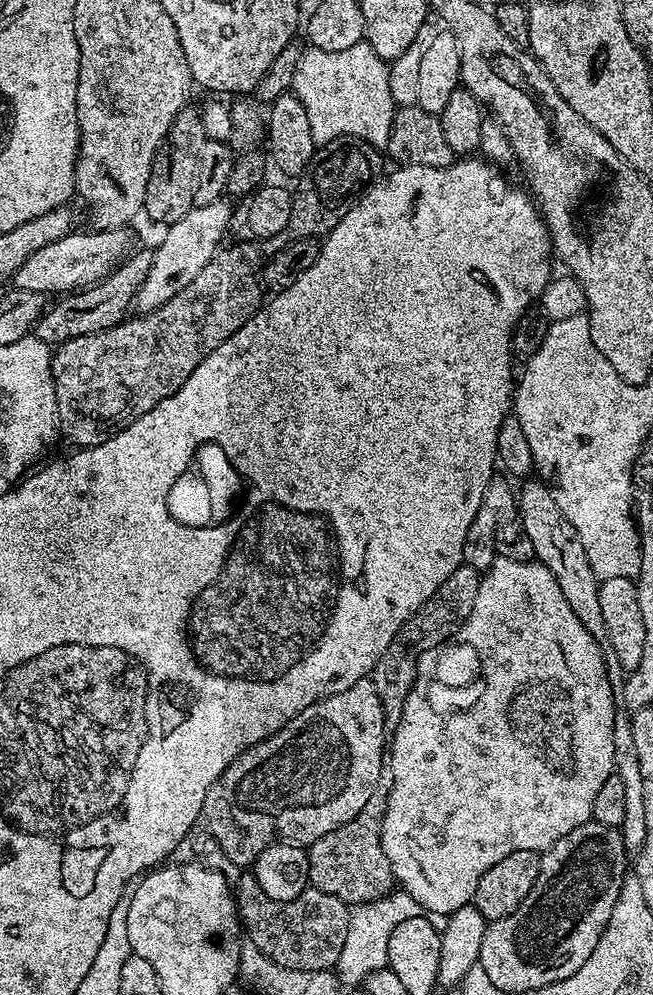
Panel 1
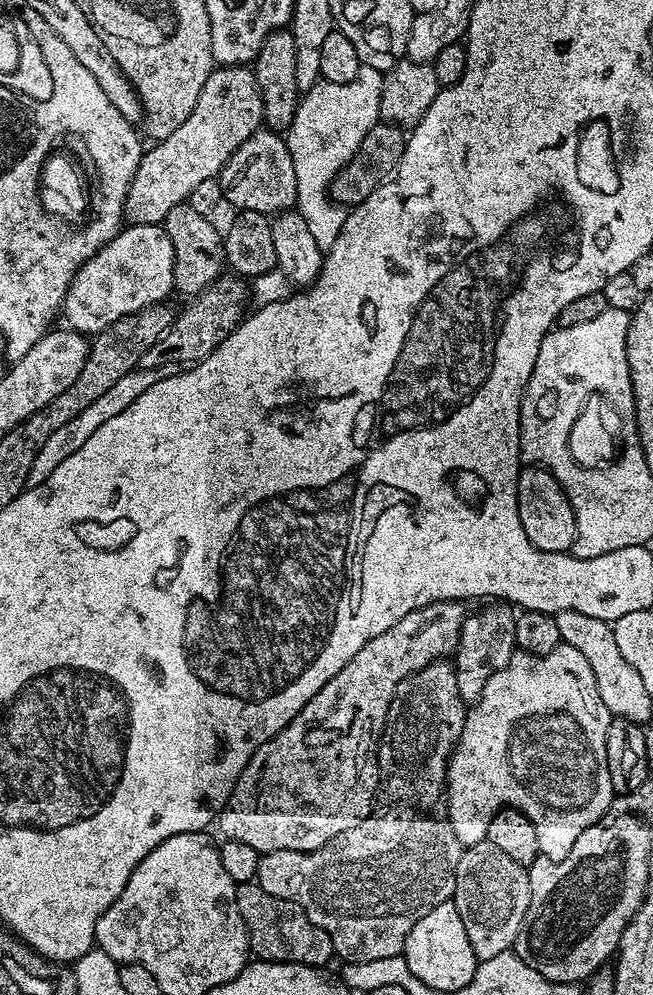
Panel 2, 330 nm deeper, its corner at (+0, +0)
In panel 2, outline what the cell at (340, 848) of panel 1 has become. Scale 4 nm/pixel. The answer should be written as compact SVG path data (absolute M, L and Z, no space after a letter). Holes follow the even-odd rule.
M437 658L431 664L427 664L422 670L407 676L396 688L396 693L392 699L392 705L388 707L386 722L380 732L380 738L376 745L376 765L380 768L380 783L376 794L376 803L372 805L372 813L358 826L350 830L342 830L338 838L330 838L318 850L303 852L302 850L274 850L265 852L258 862L258 874L254 883L258 885L266 894L274 894L274 898L286 898L298 906L314 922L314 926L322 926L326 934L330 934L333 953L337 957L341 956L341 961L353 964L354 962L378 962L378 958L394 958L401 955L406 942L406 934L418 922L418 918L423 918L434 910L434 906L442 906L442 902L451 900L454 890L456 889L456 871L460 861L462 846L454 834L452 823L448 821L448 802L446 799L446 781L448 778L448 760L452 756L452 750L456 739L462 732L464 717L466 715L466 702L458 694L458 678L456 669L447 659Z

